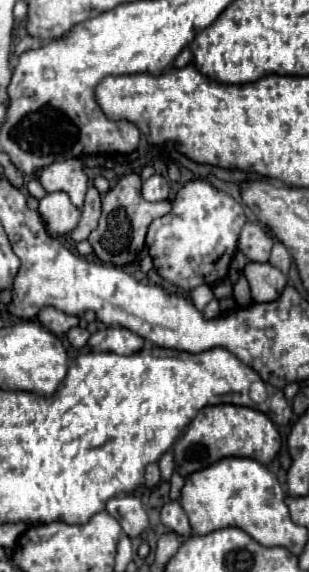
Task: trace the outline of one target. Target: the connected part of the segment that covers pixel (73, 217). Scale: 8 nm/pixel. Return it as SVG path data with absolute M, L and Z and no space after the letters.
M48 193L40 199L38 215L50 235L70 233L80 219L80 211L70 203L66 193Z

